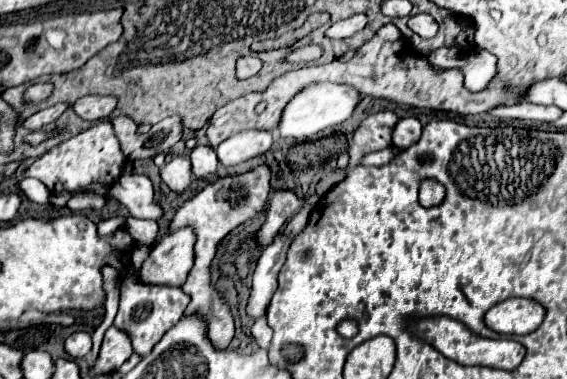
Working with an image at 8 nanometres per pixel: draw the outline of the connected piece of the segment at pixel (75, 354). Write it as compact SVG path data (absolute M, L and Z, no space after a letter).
M73 332L65 340L65 350L71 358L83 358L91 350L91 334L89 332Z

